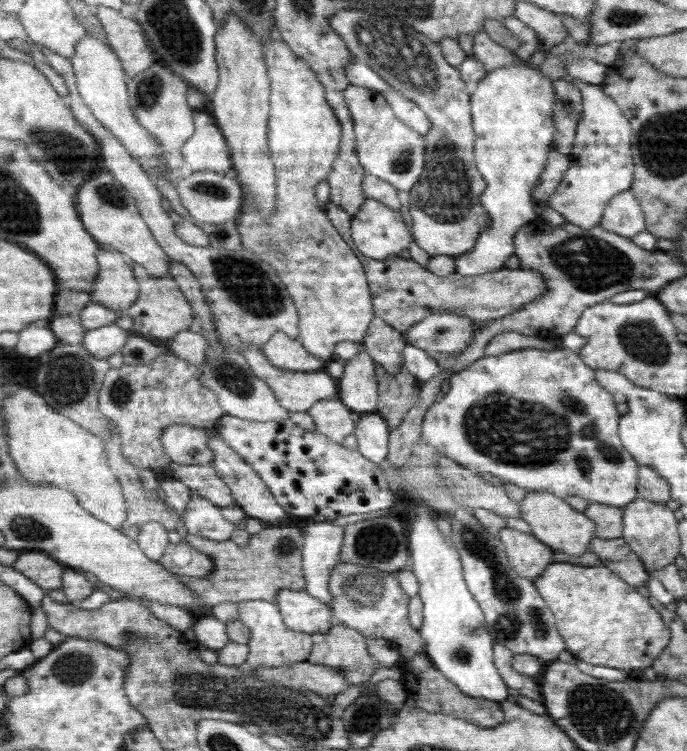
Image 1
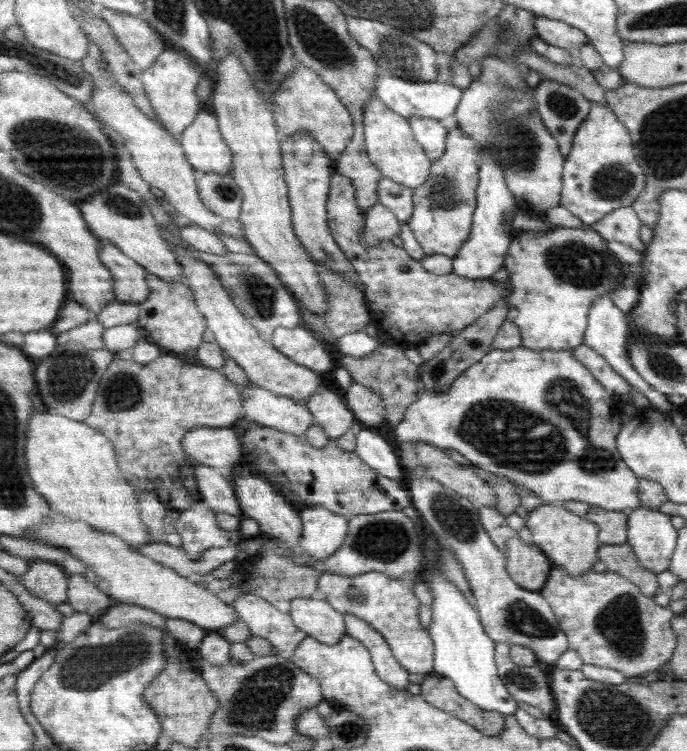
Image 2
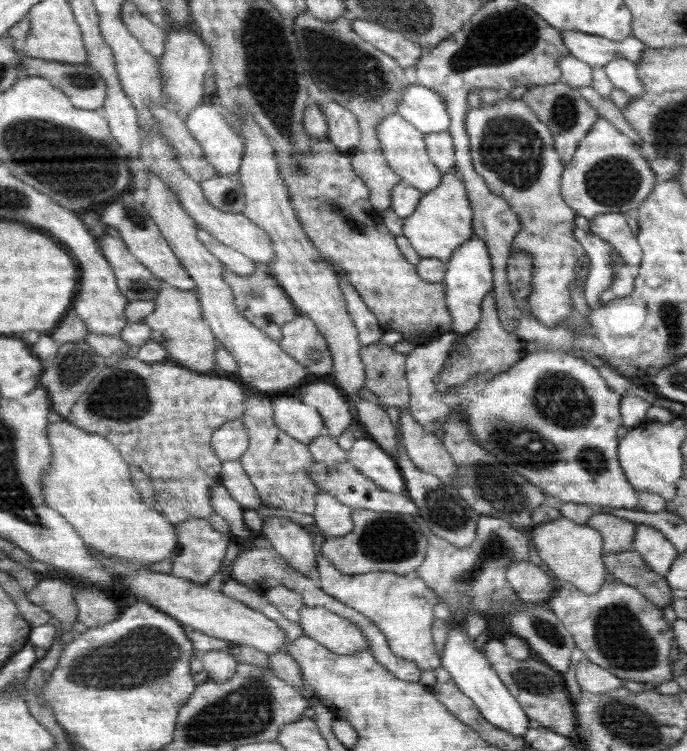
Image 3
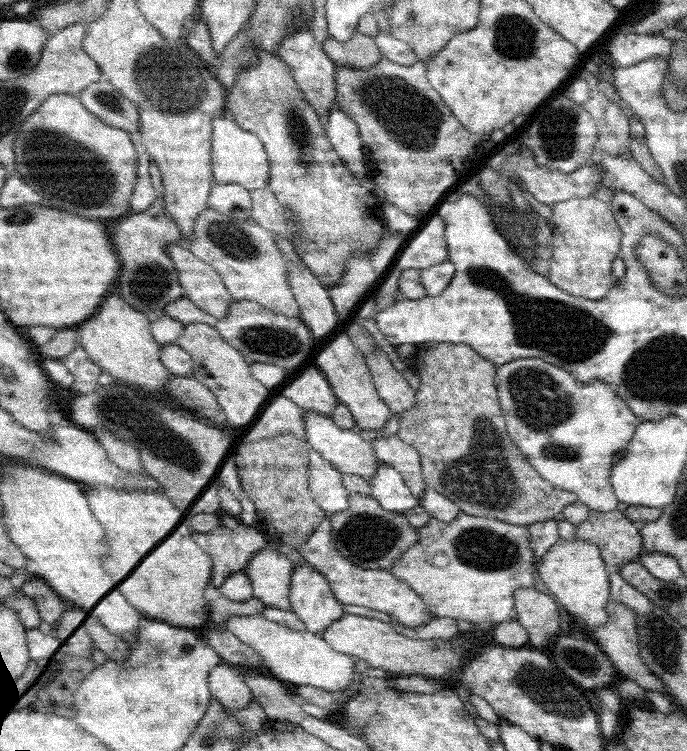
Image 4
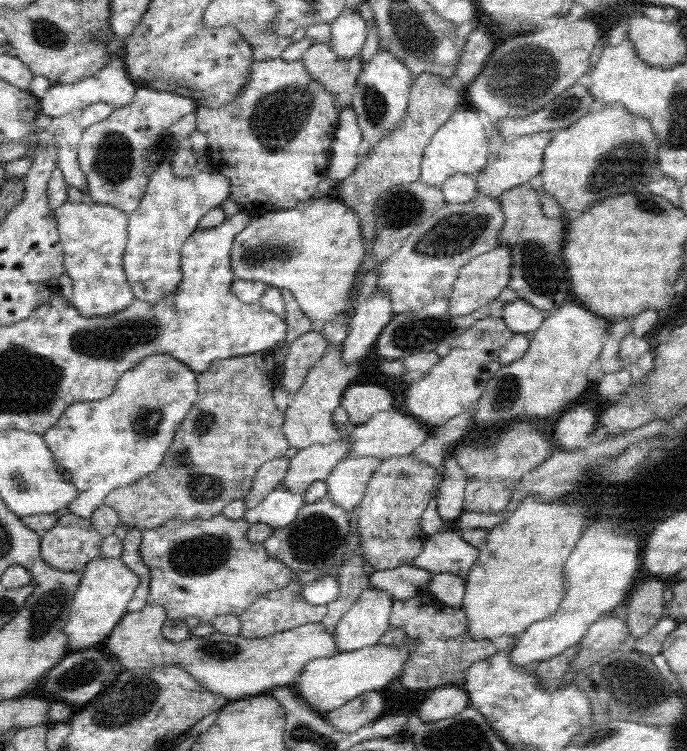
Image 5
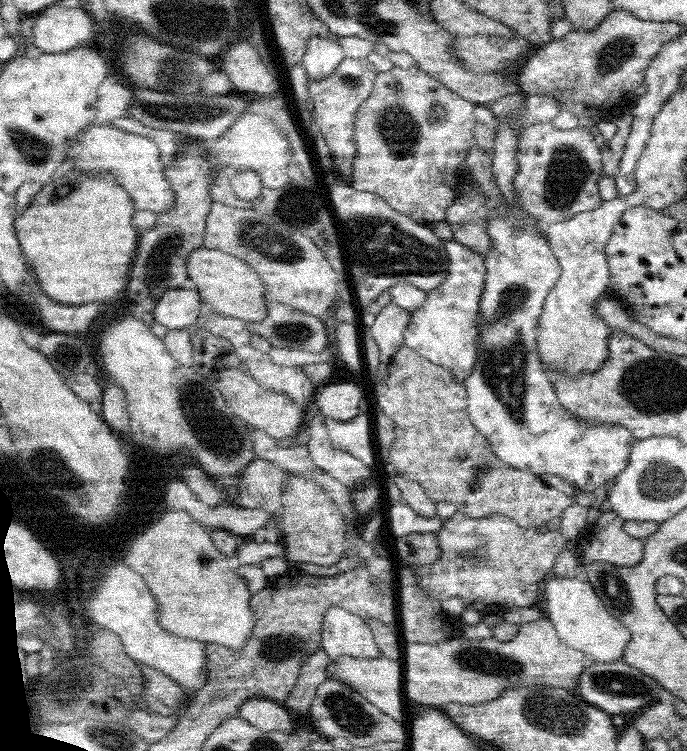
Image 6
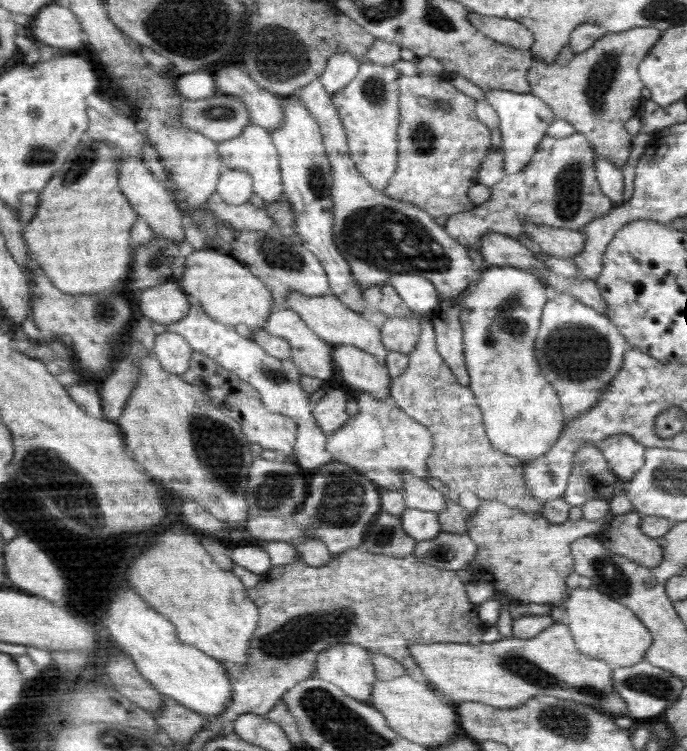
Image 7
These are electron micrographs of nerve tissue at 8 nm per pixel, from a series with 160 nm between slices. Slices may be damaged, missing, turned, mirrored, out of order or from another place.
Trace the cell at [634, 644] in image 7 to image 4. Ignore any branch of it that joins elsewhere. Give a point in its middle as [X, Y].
[575, 571]

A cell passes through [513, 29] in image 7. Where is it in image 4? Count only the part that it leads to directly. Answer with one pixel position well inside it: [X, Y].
[427, 20]

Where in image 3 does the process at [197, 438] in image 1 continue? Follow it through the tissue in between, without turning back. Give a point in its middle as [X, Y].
[229, 443]

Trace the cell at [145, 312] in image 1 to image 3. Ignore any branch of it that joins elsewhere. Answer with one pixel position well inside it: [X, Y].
[177, 323]

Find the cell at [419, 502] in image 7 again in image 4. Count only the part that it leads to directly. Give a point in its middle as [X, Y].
[343, 447]

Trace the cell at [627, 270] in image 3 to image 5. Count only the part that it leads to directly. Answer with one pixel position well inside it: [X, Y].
[94, 235]

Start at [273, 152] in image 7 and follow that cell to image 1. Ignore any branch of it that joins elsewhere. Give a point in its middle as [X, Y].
[207, 151]

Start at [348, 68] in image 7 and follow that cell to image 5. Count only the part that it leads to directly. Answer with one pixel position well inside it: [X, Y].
[347, 32]

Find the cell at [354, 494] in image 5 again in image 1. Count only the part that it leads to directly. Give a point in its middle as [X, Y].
[323, 541]

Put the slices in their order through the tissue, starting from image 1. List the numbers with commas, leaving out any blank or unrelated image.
1, 2, 3, 4, 5, 6, 7

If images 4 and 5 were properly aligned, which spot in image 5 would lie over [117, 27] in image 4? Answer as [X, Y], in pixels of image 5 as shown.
[572, 24]

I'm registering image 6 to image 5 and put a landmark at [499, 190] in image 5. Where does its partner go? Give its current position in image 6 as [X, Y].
[199, 187]

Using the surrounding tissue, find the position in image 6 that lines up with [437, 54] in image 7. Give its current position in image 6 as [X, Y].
[422, 57]

